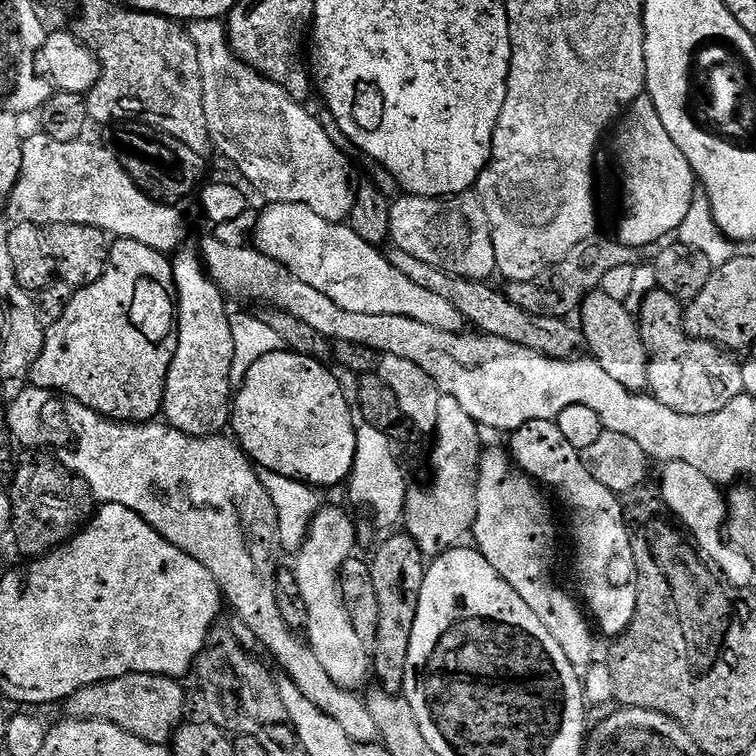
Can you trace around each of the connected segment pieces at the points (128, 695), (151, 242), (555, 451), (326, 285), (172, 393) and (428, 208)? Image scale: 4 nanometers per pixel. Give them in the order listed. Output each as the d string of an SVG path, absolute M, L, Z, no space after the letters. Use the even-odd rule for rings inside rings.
M131 672L129 676L86 686L68 701L67 715L73 720L101 720L142 738L142 742L167 745L176 735L184 716L184 688L179 679ZM184 716L184 717L183 717Z
M42 130L29 135L23 141L22 168L12 196L8 200L7 217L16 224L51 226L53 224L85 224L107 232L109 237L142 242L150 250L172 254L181 247L184 240L184 220L180 208L161 204L152 196L147 196L126 174L111 148L100 144L87 144L81 138L70 142L58 142Z
M555 420L526 422L526 426L511 433L510 440L510 455L516 467L541 485L549 489L552 487L568 507L572 544L576 547L576 580L580 583L578 596L587 615L608 638L622 635L630 626L638 606L638 574L621 497L602 486L602 482L590 474L584 465L581 449L566 442Z
M269 203L264 212L259 213L259 220L255 228L254 244L260 251L264 252L271 260L281 264L286 270L295 274L302 282L306 282L306 286L312 286L314 290L324 294L326 298L330 298L330 302L334 302L337 306L342 306L342 310L351 310L354 314L394 314L398 318L414 318L414 322L422 322L422 326L434 326L434 330L442 330L443 332L464 332L466 321L462 314L458 314L457 308L446 302L438 294L425 290L422 286L417 286L414 282L410 282L410 278L406 278L406 274L402 274L402 270L394 270L394 266L388 261L387 255L377 245L370 242L362 242L362 238L358 238L358 234L354 234L354 230L349 228L347 223L332 224L323 218L318 218L314 211L302 204L271 204Z
M184 251L171 257L176 283L176 356L166 378L162 416L171 428L187 436L218 436L229 427L234 399L229 305L220 287L208 277L201 253Z
M475 194L463 196L409 196L401 195L391 201L390 240L395 247L406 250L406 254L418 258L418 262L427 262L430 266L438 266L438 270L446 270L446 274L461 276L467 280L491 281L497 275L494 258L494 238L490 230L490 218L486 218L486 210L480 197Z

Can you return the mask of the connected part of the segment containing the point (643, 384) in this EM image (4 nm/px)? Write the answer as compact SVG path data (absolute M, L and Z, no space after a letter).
M599 290L591 292L578 309L578 327L584 333L584 342L591 359L597 360L626 390L643 393L648 386L648 351L640 337L640 326L635 315L628 313L629 305Z

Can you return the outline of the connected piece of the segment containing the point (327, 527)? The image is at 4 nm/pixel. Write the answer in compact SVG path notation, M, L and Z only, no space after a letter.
M324 506L313 518L308 536L294 560L298 586L306 601L308 645L318 654L318 662L322 662L326 674L330 674L338 686L349 690L359 689L359 684L370 676L369 645L358 638L340 589L340 568L356 551L356 528L351 518L340 508Z

